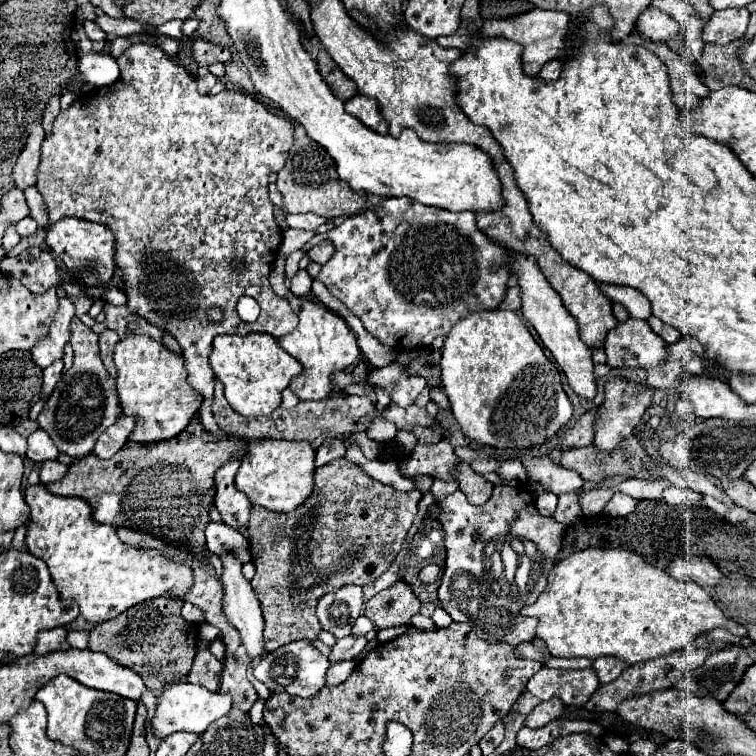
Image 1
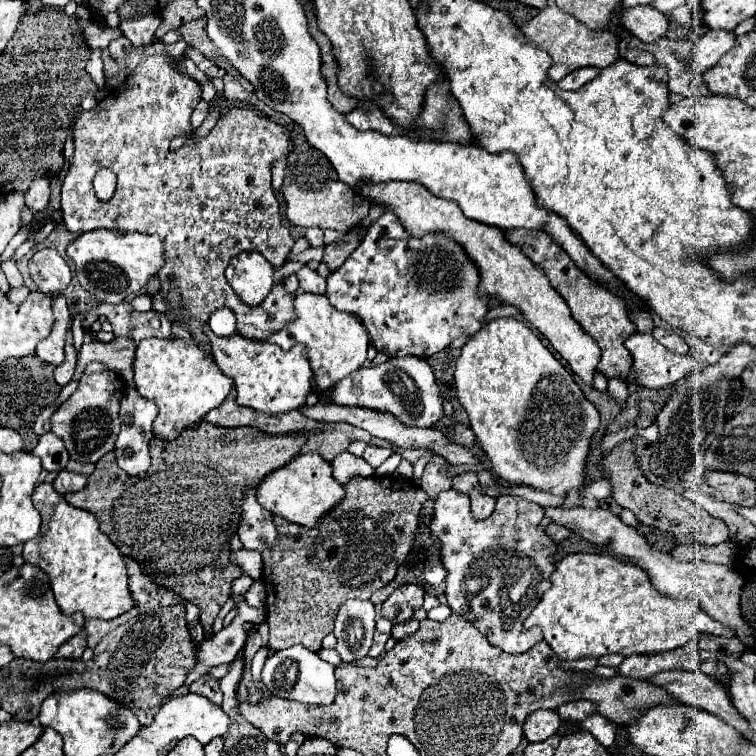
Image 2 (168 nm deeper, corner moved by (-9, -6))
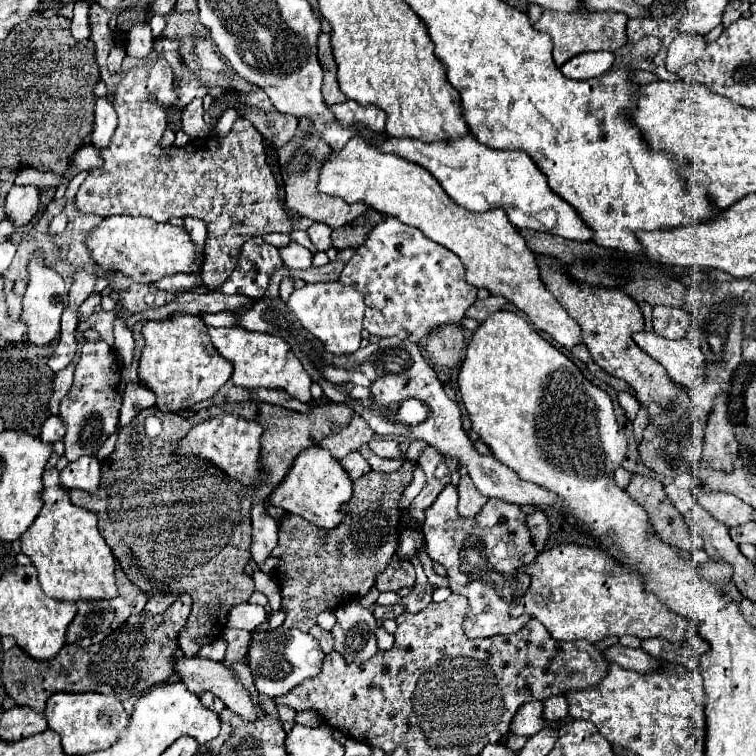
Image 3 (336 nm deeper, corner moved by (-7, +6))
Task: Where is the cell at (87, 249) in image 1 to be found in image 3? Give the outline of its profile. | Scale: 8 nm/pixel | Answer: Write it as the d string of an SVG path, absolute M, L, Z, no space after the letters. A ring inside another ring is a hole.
M111 216L105 218L87 238L91 258L109 274L121 272L135 282L157 282L173 274L191 274L197 268L197 246L183 226L159 224L151 218Z

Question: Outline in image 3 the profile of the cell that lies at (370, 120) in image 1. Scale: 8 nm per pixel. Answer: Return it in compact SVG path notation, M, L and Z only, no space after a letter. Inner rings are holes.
M347 100L343 104L329 106L333 112L333 118L341 126L355 126L373 134L383 134L385 132L385 112L377 106L363 106L355 100Z

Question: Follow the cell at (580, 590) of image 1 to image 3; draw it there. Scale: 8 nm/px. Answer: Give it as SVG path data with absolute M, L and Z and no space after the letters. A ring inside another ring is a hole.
M561 544L561 546L541 552L535 562L523 566L521 570L531 576L531 584L525 590L525 596L521 598L521 602L511 608L511 614L513 616L529 614L529 616L537 618L555 640L571 642L575 638L583 638L583 640L595 644L607 636L631 634L631 636L639 636L641 640L643 638L663 638L669 642L679 642L687 634L687 628L689 628L687 618L673 614L669 608L665 608L665 604L657 596L649 596L649 592L645 592L639 576L625 572L619 566L619 562L613 560L613 556L609 556L609 552L605 552L605 550L577 546L577 544Z

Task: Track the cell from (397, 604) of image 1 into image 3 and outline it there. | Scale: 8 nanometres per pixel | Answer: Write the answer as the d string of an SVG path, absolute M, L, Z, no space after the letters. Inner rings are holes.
M397 554L391 558L389 566L377 576L375 586L379 592L397 592L399 588L411 588L415 585L415 568L409 560L399 558Z

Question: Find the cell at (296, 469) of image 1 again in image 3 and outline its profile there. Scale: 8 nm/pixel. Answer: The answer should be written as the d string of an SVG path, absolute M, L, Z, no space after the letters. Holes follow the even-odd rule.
M315 446L299 454L299 460L295 460L291 472L273 490L267 502L277 508L283 508L289 514L297 514L319 528L331 530L341 524L345 516L343 508L351 500L351 496L353 496L353 480L349 480L347 470L327 450Z

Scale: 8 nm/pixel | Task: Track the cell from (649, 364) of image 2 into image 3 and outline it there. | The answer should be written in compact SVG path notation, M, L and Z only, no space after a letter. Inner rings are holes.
M637 332L633 340L667 370L675 384L695 388L695 384L705 382L705 356L699 340L667 340L655 332Z

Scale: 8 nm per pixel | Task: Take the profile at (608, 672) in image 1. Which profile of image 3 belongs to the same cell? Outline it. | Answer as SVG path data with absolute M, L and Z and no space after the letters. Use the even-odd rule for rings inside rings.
M693 636L685 642L667 642L659 638L647 638L641 646L649 656L655 656L665 662L683 664L689 670L695 670L699 666L699 656L709 648L707 642L701 636Z

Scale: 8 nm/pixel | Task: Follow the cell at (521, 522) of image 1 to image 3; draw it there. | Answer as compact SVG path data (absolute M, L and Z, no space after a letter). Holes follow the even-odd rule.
M447 484L437 500L425 510L423 536L429 558L447 568L449 588L469 600L469 612L463 620L463 630L469 638L517 632L527 620L525 616L513 618L509 608L523 598L523 592L529 586L529 576L521 572L521 566L537 558L525 514L515 504L489 498L481 514L475 518L461 518L455 510L457 502L457 488Z

